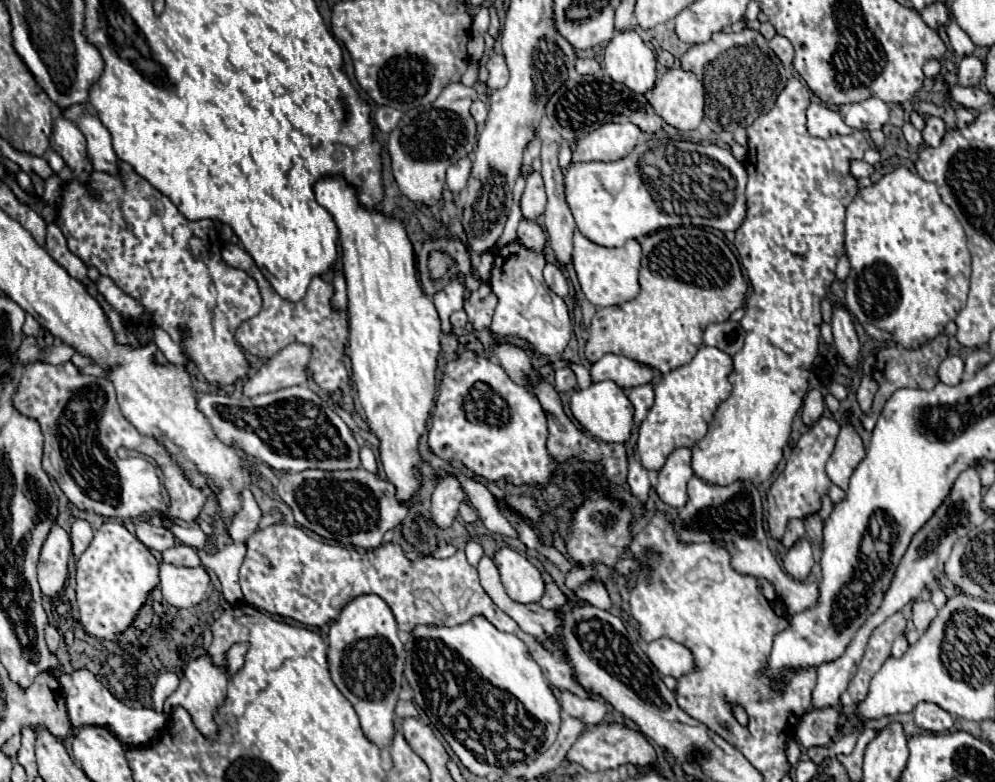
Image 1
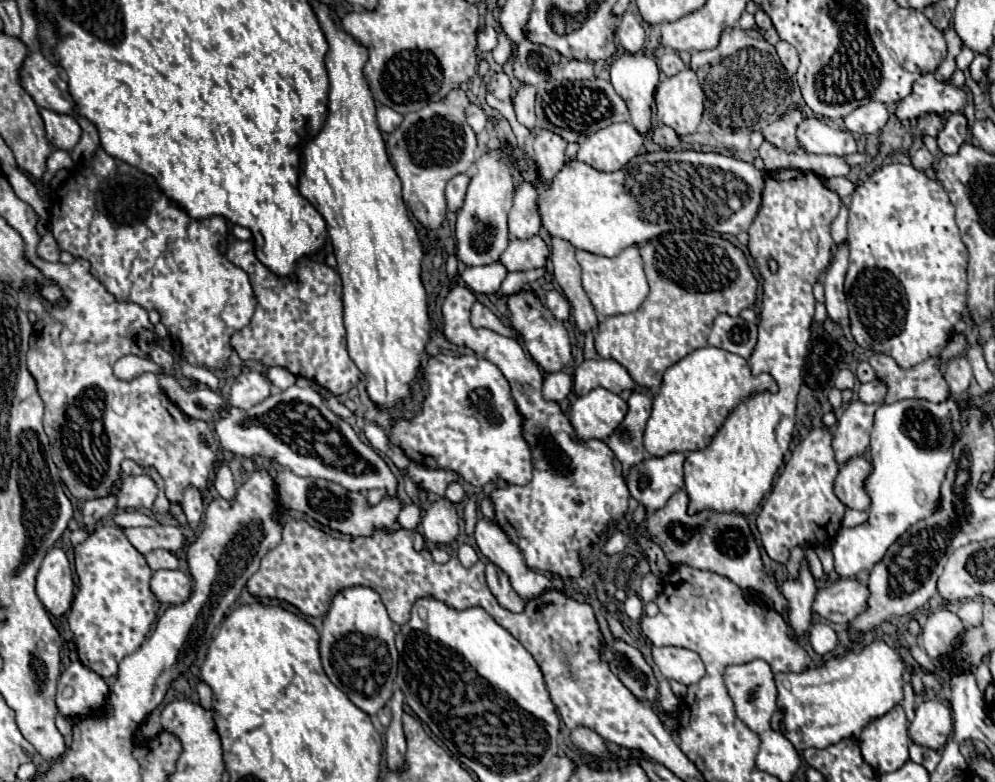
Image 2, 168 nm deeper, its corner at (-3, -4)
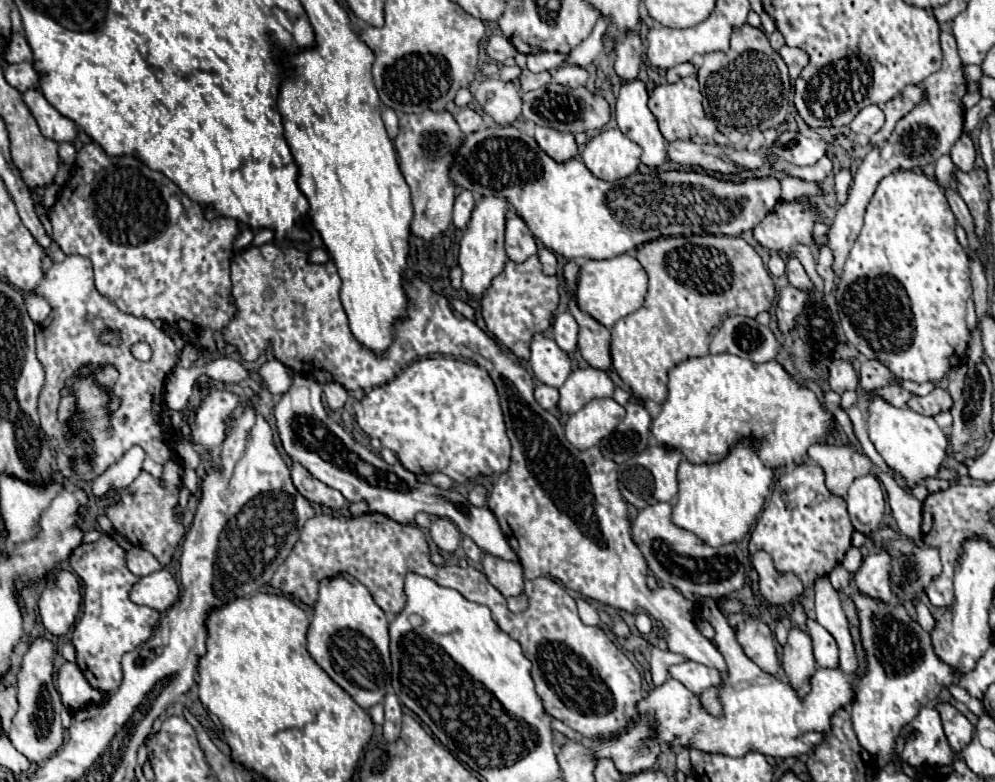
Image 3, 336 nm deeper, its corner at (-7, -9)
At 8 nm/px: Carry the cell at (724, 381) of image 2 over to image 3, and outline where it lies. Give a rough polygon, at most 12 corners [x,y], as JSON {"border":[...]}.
{"border":[[776,359],[676,365],[660,445],[718,463],[738,441],[780,469],[836,431]]}

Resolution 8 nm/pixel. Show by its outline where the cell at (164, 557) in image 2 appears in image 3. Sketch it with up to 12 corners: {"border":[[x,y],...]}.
{"border":[[140,547],[126,551],[126,567],[138,577],[162,569]]}

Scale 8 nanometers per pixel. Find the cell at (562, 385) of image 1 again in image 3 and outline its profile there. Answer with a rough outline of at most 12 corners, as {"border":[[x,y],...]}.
{"border":[[536,383],[534,399],[544,409],[554,409],[558,389]]}

